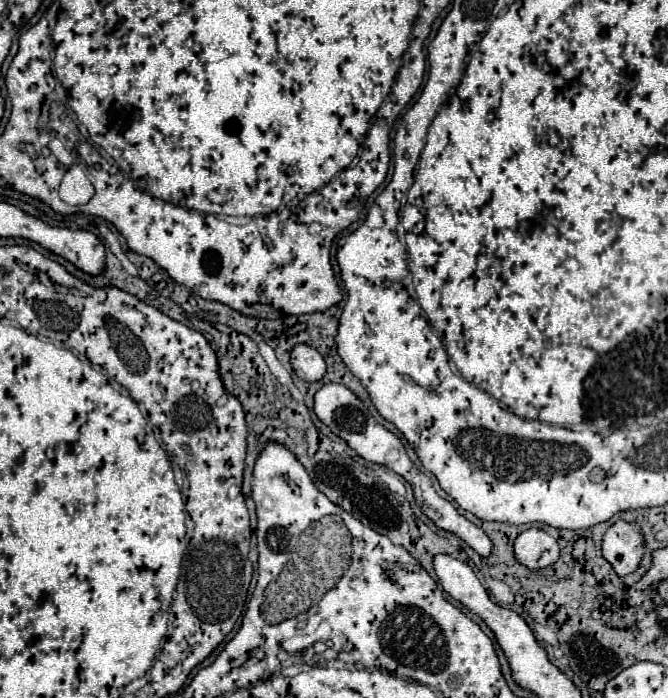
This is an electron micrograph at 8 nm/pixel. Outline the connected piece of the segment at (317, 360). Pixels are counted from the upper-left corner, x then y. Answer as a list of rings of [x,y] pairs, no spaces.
[[[296,345],[292,349],[292,369],[304,381],[320,381],[326,375],[324,357],[310,345]]]

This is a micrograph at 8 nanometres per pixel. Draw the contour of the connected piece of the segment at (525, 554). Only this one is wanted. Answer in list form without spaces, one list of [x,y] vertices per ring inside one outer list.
[[[530,527],[518,535],[518,539],[514,541],[514,553],[516,559],[528,569],[542,569],[554,565],[560,555],[556,539],[544,529],[536,527]]]

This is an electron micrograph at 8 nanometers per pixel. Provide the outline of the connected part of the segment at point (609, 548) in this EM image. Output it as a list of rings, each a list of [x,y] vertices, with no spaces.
[[[618,519],[606,533],[602,541],[602,557],[612,565],[618,577],[626,577],[640,567],[644,555],[644,535],[642,531]]]

